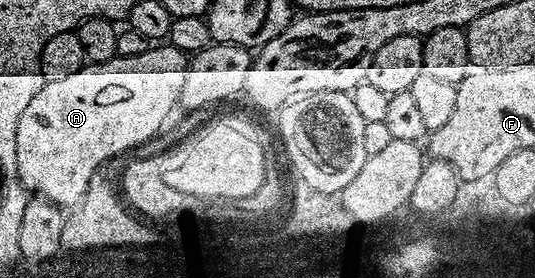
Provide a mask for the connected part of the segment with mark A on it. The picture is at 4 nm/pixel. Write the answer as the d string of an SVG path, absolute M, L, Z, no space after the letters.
M169 43L159 44L157 47L147 48L146 52L135 57L116 56L113 60L102 64L85 64L76 75L67 75L64 79L46 81L40 91L36 91L36 99L24 107L24 115L20 117L20 123L16 123L16 174L17 180L31 194L44 197L48 201L53 201L59 207L73 207L82 200L82 196L88 191L90 180L105 166L111 157L120 155L124 151L136 148L140 143L144 143L148 138L156 136L159 131L167 124L166 116L173 111L174 105L179 104L178 96L184 85L184 75L188 64L187 54L180 52L179 49L172 48Z

